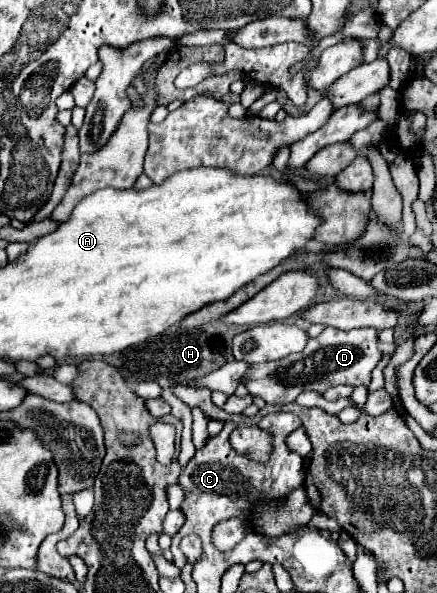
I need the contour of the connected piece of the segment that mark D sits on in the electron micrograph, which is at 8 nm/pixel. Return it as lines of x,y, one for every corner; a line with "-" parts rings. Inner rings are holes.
325,328
317,338
311,338
307,342
303,352
289,354
269,364
253,364
249,380
243,382
251,394
261,396
267,404
295,402
295,398
305,390
315,390
323,394
327,388
337,384
369,386
371,370
381,360
381,350
377,342
379,340
375,328
357,328
349,332
337,328

